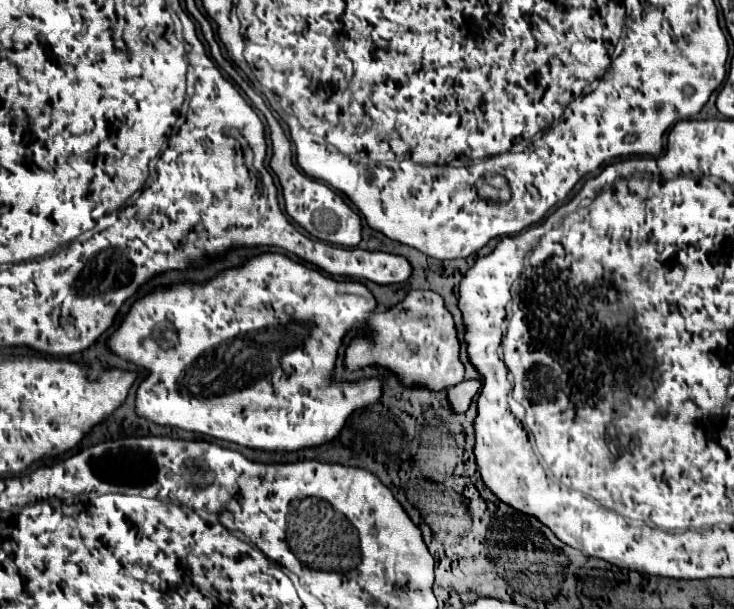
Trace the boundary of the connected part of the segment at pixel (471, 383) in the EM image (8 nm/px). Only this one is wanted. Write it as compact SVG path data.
M468 379L462 381L460 385L454 385L452 389L448 389L448 399L450 399L450 407L452 411L460 413L466 411L474 399L474 395L480 391L482 381L480 379Z

